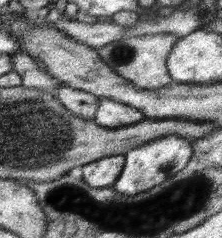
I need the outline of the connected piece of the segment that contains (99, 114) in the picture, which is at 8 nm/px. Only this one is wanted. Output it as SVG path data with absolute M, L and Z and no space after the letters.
M98 98L98 108L94 120L106 128L122 128L137 121L143 121L144 112L129 104L121 103L120 100L111 98Z

